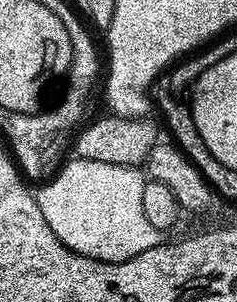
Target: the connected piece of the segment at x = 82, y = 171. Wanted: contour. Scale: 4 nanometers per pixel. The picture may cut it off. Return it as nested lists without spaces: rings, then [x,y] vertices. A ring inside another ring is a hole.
[[[68,159],[57,169],[55,177],[39,186],[41,189],[36,193],[36,202],[46,223],[50,223],[50,231],[58,235],[67,249],[73,249],[90,259],[118,263],[134,259],[134,255],[142,255],[142,251],[150,251],[162,243],[161,229],[153,227],[146,220],[146,215],[142,215],[142,187],[145,180],[145,174],[130,165]]]

